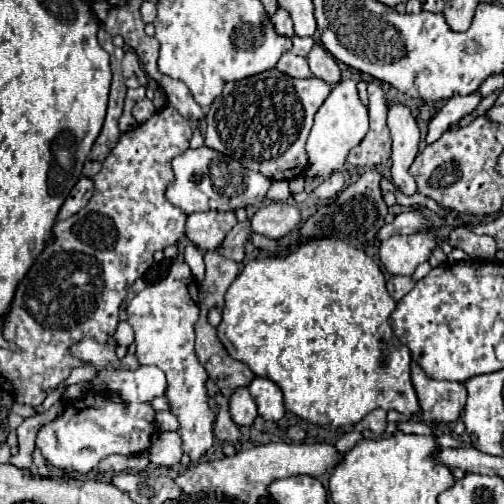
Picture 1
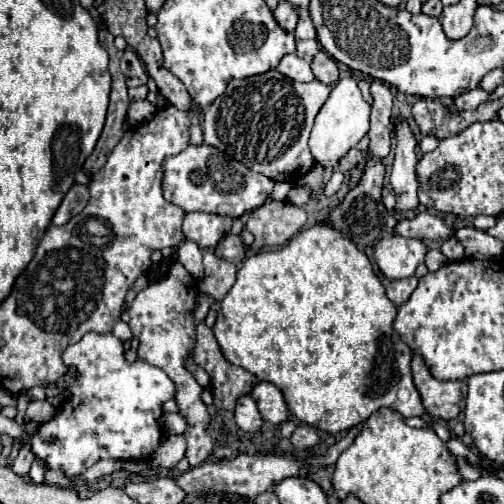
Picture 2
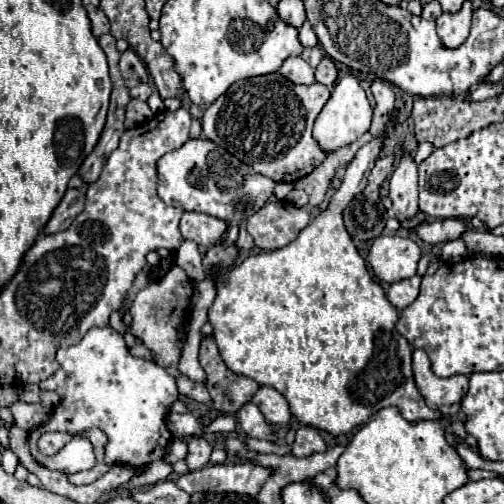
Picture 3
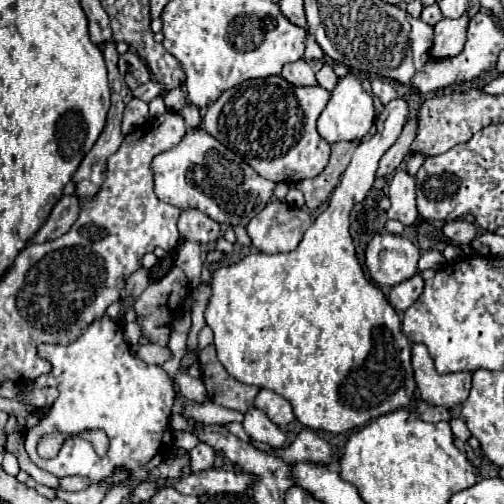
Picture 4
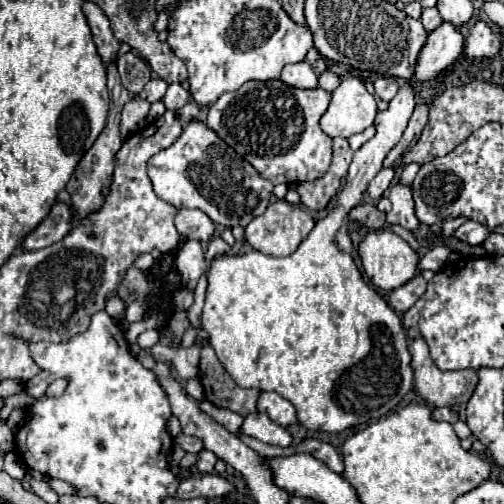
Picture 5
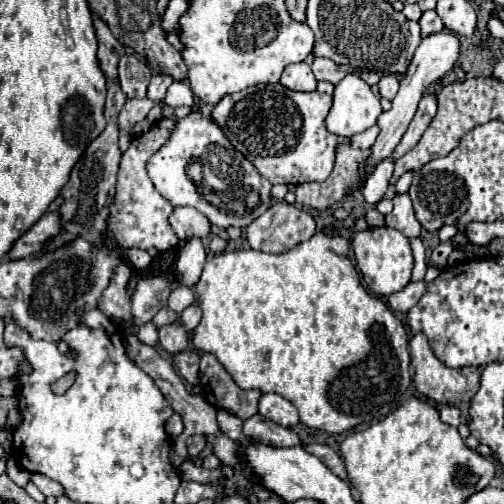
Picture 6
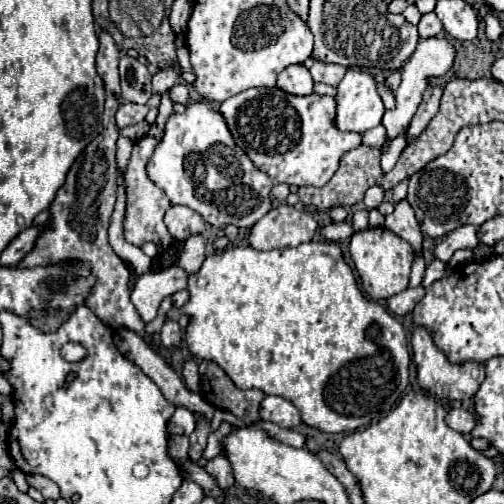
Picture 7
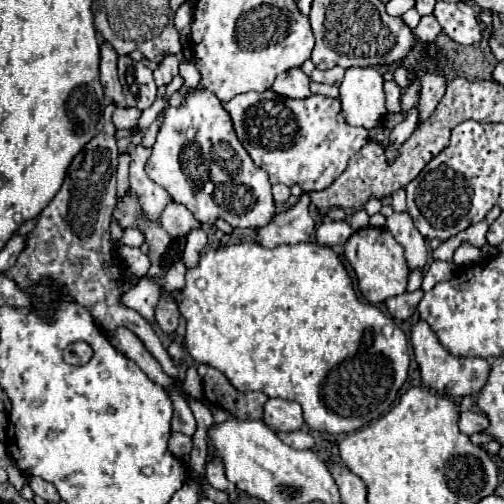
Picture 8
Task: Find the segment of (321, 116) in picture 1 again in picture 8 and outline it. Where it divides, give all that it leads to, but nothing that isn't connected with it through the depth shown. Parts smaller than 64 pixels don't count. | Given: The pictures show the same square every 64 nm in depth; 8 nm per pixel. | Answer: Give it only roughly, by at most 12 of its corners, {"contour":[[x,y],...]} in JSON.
{"contour":[[348,68],[340,84],[346,124],[386,116],[382,74]]}

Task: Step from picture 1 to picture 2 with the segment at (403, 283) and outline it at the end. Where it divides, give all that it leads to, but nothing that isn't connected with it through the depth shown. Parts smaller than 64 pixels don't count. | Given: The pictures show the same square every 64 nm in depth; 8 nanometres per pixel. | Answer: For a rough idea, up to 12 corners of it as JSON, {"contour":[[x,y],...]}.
{"contour":[[418,278],[392,280],[386,288],[396,306],[410,298]]}

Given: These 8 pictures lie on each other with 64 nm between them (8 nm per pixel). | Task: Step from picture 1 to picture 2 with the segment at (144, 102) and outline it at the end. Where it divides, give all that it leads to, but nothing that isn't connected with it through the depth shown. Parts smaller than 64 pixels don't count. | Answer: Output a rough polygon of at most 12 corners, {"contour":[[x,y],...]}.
{"contour":[[148,100],[132,102],[128,122],[140,124],[154,116],[156,108]]}

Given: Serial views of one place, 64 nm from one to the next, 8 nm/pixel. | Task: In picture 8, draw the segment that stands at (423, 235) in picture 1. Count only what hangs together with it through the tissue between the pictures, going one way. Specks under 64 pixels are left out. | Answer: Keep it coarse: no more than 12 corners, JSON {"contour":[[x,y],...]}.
{"contour":[[386,228],[344,246],[358,288],[380,304],[406,292],[404,248]]}

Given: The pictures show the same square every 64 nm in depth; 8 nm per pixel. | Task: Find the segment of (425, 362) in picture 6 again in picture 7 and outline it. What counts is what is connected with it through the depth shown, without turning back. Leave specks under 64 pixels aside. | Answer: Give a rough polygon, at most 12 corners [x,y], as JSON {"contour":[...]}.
{"contour":[[424,328],[410,344],[416,380],[440,400],[472,398],[484,364],[450,364]]}

